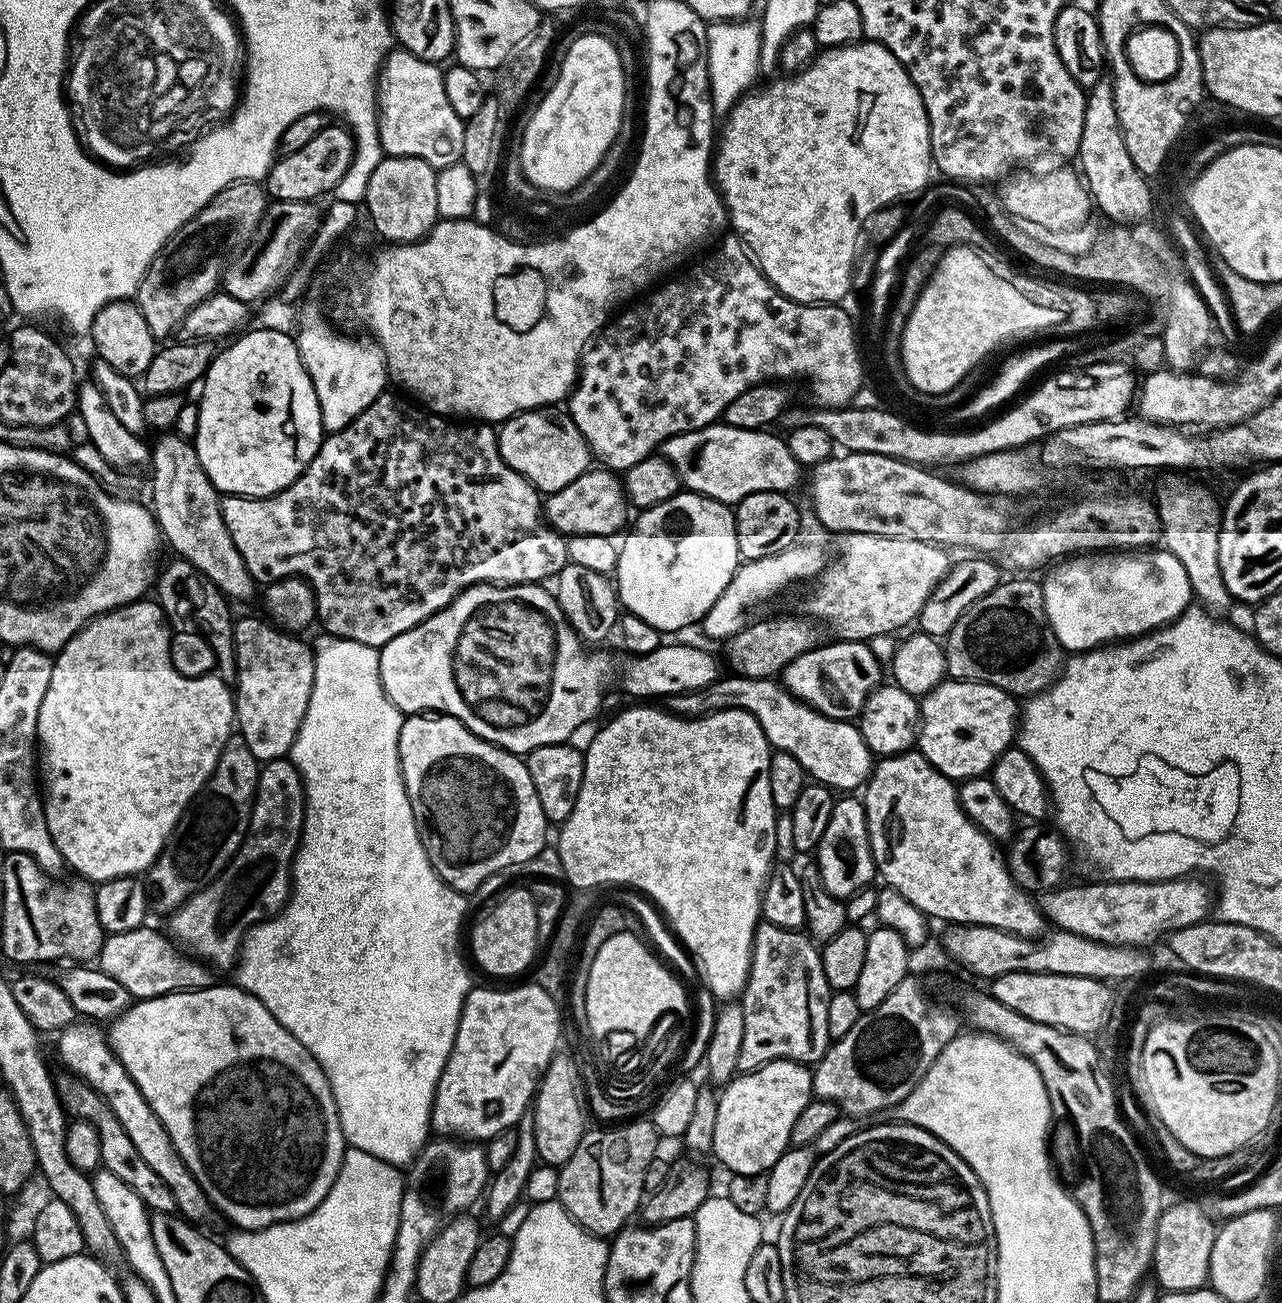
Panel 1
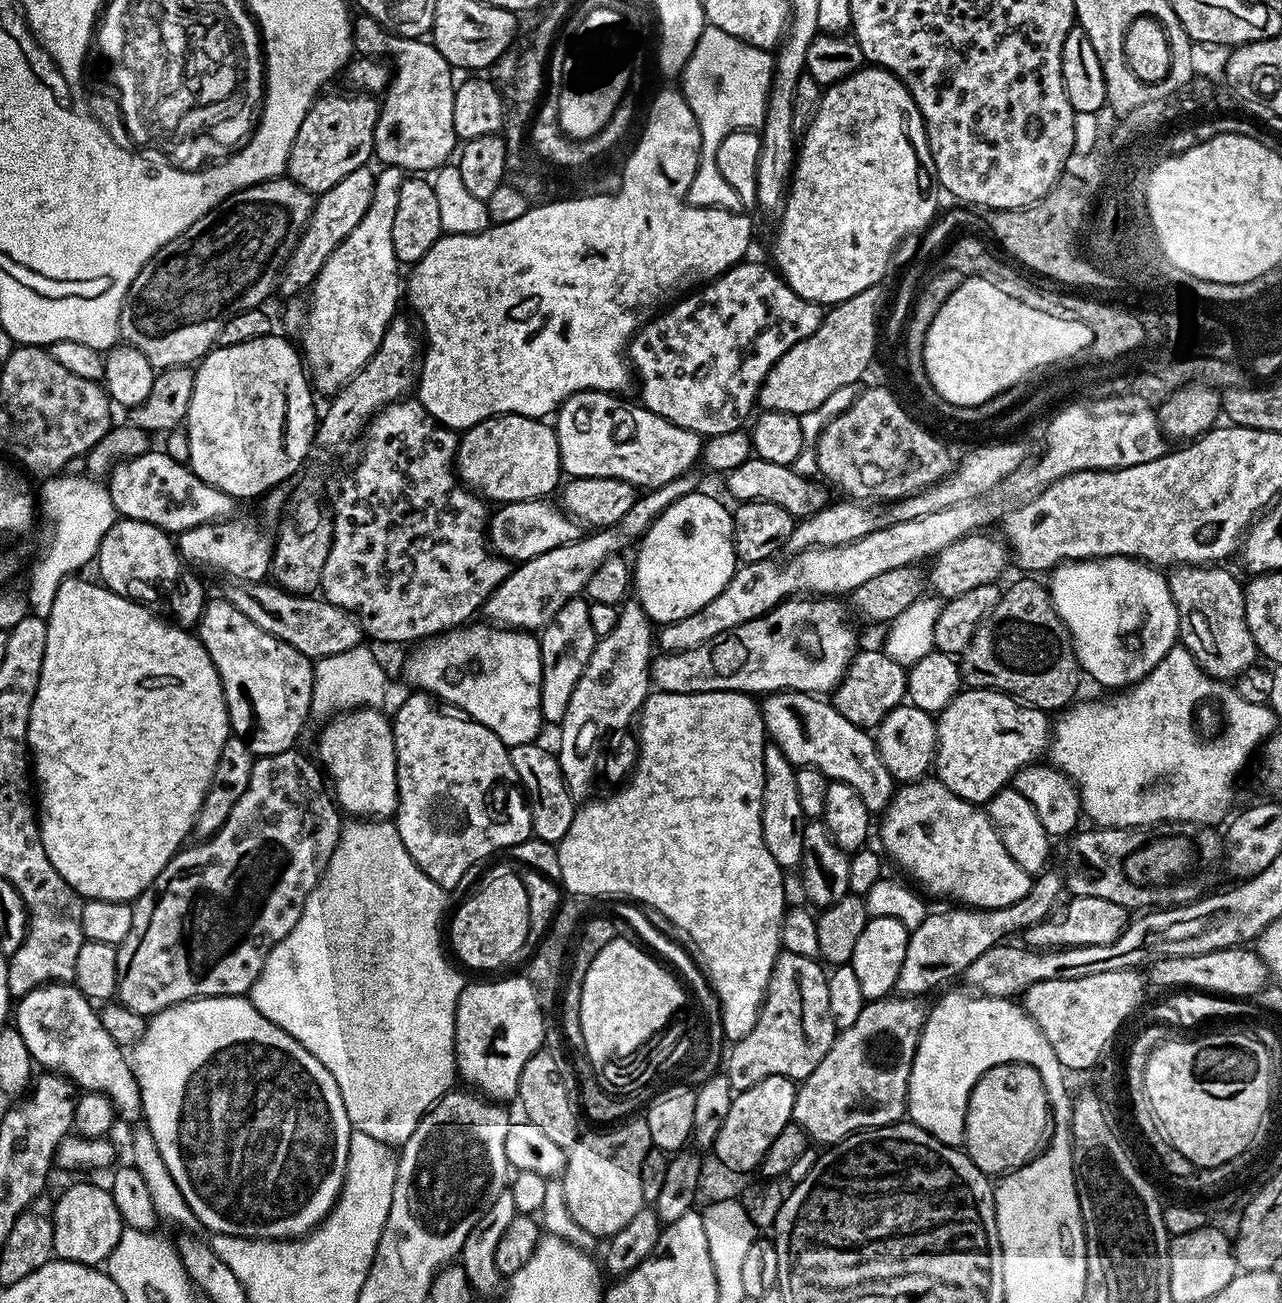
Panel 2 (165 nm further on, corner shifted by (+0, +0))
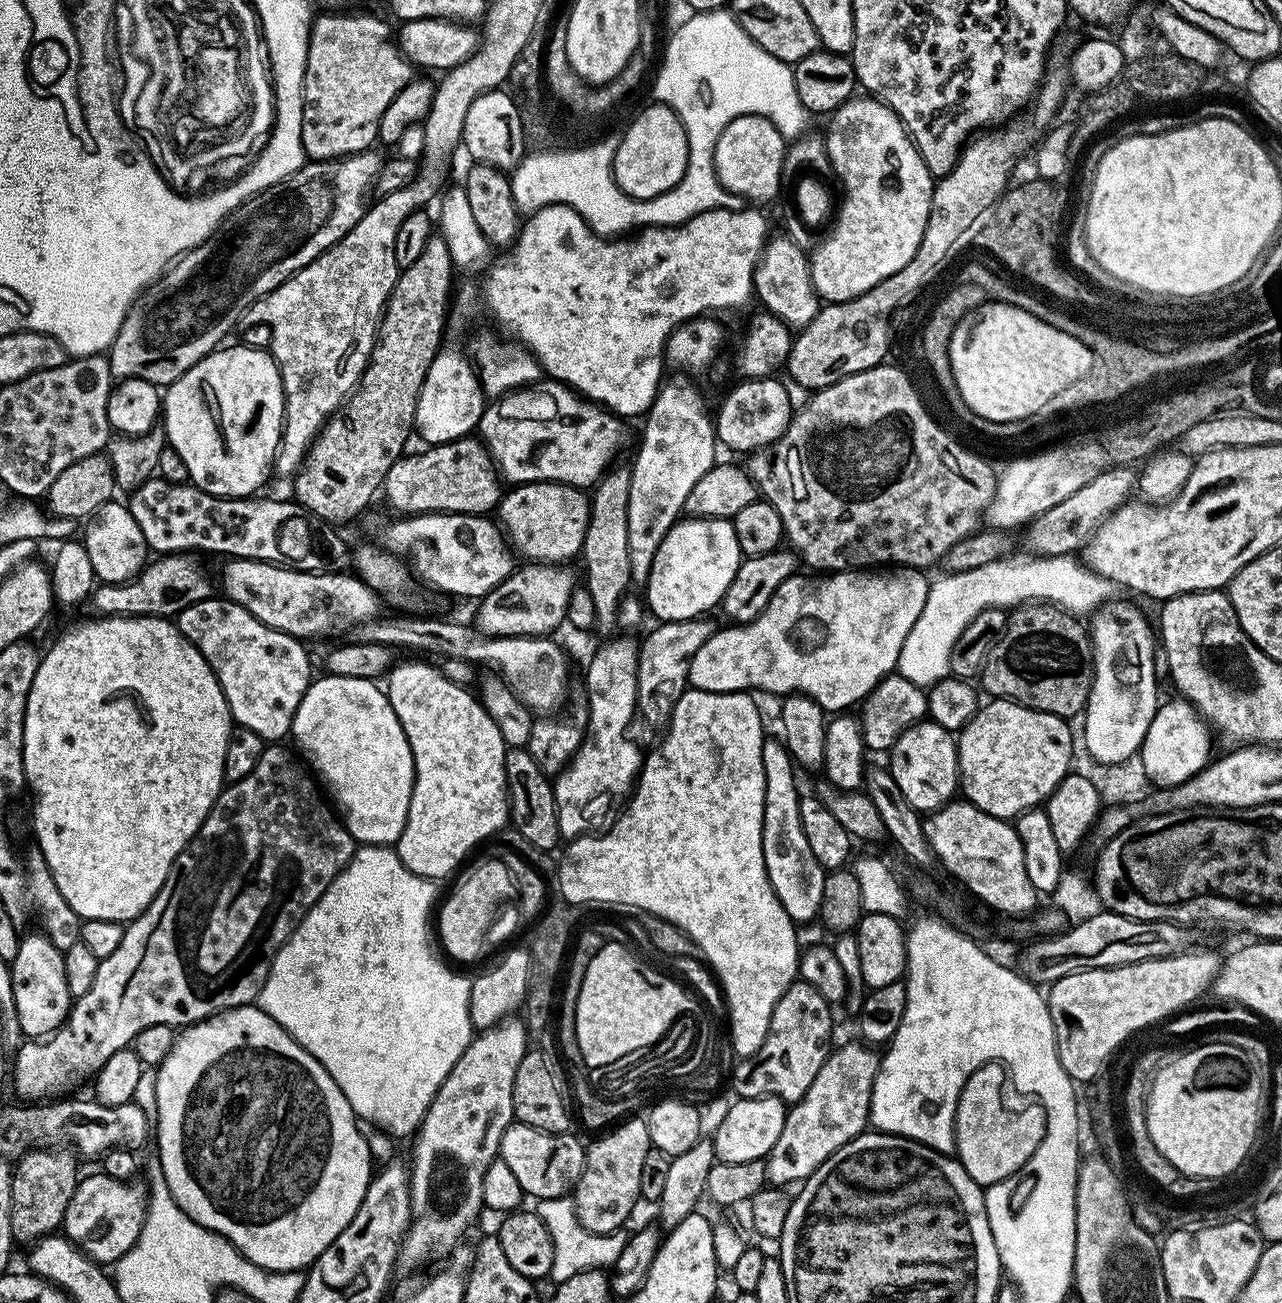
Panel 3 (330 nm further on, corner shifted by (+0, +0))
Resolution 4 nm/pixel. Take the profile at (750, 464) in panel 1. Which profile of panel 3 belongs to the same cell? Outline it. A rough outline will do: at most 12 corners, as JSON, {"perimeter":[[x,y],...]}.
{"perimeter":[[544,378],[493,399],[478,436],[509,485],[588,490],[621,417]]}

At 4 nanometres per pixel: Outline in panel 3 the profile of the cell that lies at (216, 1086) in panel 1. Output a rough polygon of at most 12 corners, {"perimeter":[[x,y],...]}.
{"perimeter":[[259,1006],[187,1025],[154,1144],[271,1272],[354,1218],[372,1151]]}

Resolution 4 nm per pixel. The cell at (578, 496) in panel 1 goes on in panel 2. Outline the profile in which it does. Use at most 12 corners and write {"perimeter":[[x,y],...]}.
{"perimeter":[[547,499],[500,504],[490,548],[523,562],[579,540],[582,525]]}

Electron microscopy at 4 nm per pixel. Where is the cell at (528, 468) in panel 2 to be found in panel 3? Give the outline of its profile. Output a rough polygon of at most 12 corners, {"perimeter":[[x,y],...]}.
{"perimeter":[[479,439],[401,456],[382,496],[396,514],[478,516],[502,480]]}

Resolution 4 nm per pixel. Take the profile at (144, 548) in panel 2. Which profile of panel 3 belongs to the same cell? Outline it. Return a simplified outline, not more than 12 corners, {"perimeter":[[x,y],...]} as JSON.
{"perimeter":[[111,500],[85,523],[93,577],[123,584],[150,549],[125,503]]}

